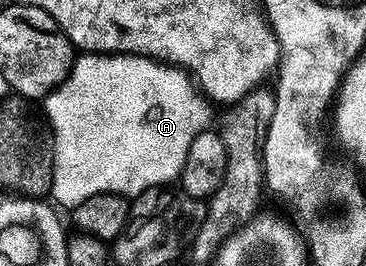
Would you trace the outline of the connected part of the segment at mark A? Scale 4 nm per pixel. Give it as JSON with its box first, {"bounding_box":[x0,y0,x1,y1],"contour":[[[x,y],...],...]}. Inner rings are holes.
{"bounding_box":[41,53,212,211],"contour":[[[83,53],[76,56],[66,79],[42,98],[41,105],[55,136],[49,197],[56,206],[64,205],[67,211],[77,208],[93,195],[112,193],[124,199],[134,199],[146,189],[178,182],[183,176],[185,155],[189,155],[193,139],[208,132],[212,109],[184,70],[149,57],[136,57],[133,53]]]}

